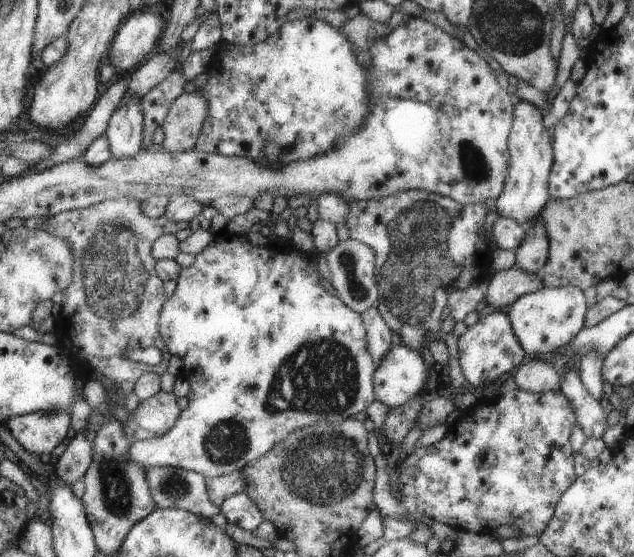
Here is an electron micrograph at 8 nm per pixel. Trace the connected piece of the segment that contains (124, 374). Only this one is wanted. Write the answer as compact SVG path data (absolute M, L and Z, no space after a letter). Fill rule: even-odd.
M127 198L106 200L75 211L58 213L48 218L42 227L43 231L58 235L64 241L70 241L75 255L75 277L62 291L65 303L61 306L61 312L55 321L54 334L57 338L57 346L61 351L68 353L76 366L87 366L92 373L99 373L113 384L114 393L111 398L107 396L107 390L104 389L107 411L101 413L92 409L92 415L88 417L88 431L98 432L98 429L102 429L108 421L116 420L113 413L114 403L121 402L119 397L124 400L133 393L135 385L144 373L155 372L162 376L168 369L170 351L163 334L158 331L158 319L162 316L160 311L163 311L167 303L166 293L162 287L163 279L155 271L158 261L155 260L152 249L155 242L164 234L176 234L188 227L188 222L174 223L164 216L156 219L144 217L140 211L140 202ZM126 347L154 347L164 355L164 359L156 366L134 362L122 355Z

